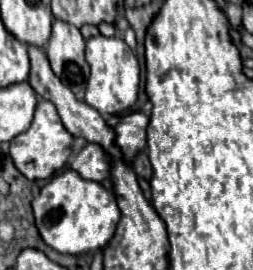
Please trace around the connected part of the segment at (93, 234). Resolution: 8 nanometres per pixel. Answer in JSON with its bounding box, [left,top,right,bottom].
[33,168,121,254]

